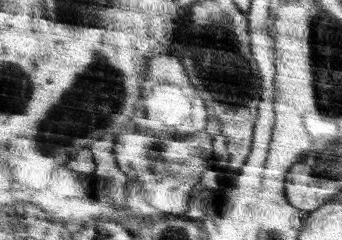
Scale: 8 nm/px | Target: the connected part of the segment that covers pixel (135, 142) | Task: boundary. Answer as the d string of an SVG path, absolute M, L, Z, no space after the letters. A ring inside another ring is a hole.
M133 128L133 134L123 134L117 137L115 154L119 166L128 174L131 180L139 181L145 189L146 197L151 205L161 212L171 212L177 216L185 216L189 210L189 200L193 197L193 188L201 182L207 162L215 156L213 136L211 134L195 134L191 138L165 138L153 136L149 131ZM159 184L167 186L161 188Z

